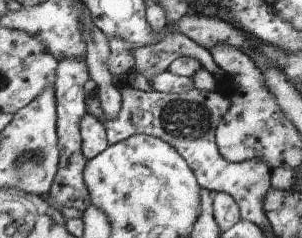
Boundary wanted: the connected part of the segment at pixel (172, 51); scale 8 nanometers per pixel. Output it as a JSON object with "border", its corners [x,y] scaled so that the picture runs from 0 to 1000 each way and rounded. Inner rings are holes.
{"border":[[[579,118],[553,134],[526,181],[460,193],[444,210],[450,273],[440,307],[470,307],[497,349],[513,311],[543,303],[570,256],[606,235],[646,244],[705,315],[735,307],[745,324],[742,298],[712,265],[685,202],[649,185]]]}

